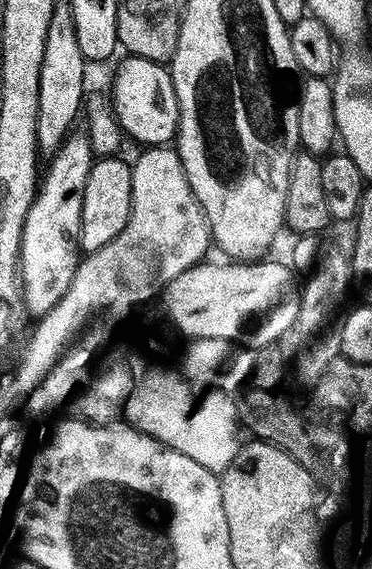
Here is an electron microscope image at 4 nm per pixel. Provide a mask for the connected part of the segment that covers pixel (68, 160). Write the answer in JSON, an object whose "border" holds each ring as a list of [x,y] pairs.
{"border":[[[86,131],[67,132],[61,147],[49,158],[50,166],[41,174],[32,207],[24,219],[22,246],[18,251],[18,278],[22,280],[22,298],[26,312],[41,315],[55,307],[72,281],[80,260],[80,232],[84,187],[96,156]]]}

